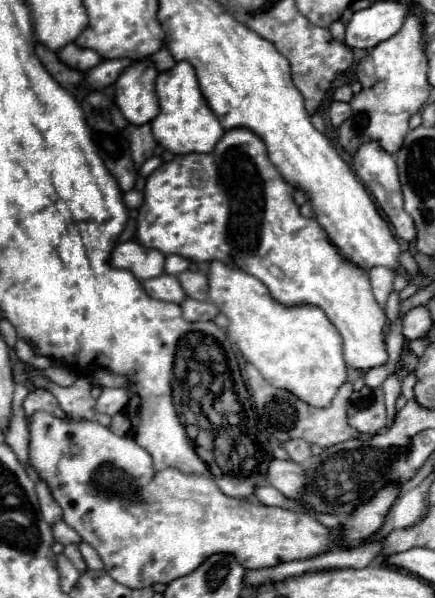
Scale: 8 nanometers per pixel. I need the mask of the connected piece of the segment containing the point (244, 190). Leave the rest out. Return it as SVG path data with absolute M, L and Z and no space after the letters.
M244 127L228 129L214 147L214 153L176 155L146 179L134 239L144 247L160 249L164 255L174 253L194 261L228 261L232 257L238 269L258 277L270 289L270 295L282 305L308 303L320 307L342 335L344 359L350 367L368 371L384 365L388 361L386 345L382 341L386 315L372 295L368 271L346 259L314 217L302 217L294 193L296 187L284 181L272 165L266 145L256 133Z

